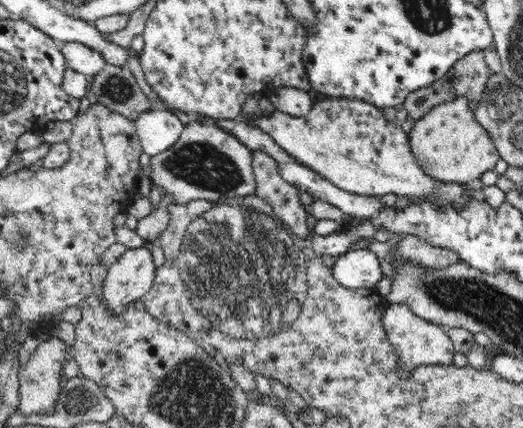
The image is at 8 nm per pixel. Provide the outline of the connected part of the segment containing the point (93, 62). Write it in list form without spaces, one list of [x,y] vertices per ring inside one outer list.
[[[79,42],[61,43],[60,50],[64,55],[66,67],[90,77],[98,75],[105,67],[101,54]]]

